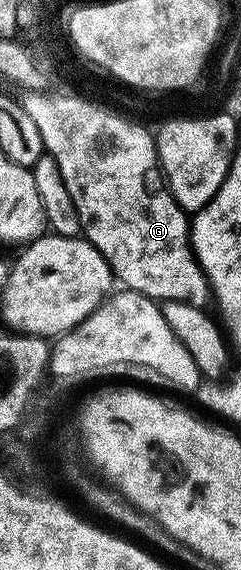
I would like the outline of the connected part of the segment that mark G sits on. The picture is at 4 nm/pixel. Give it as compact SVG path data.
M47 88L29 89L19 94L18 100L26 115L38 126L47 156L52 157L54 163L58 163L58 171L62 171L66 191L70 191L70 199L74 199L78 211L83 236L104 256L113 278L123 288L133 289L157 303L177 301L207 310L208 297L210 301L213 296L212 286L192 250L189 214L166 187L160 158L156 155L155 136L148 134L143 124L124 126L117 120L115 108L103 109L84 97L48 92Z

